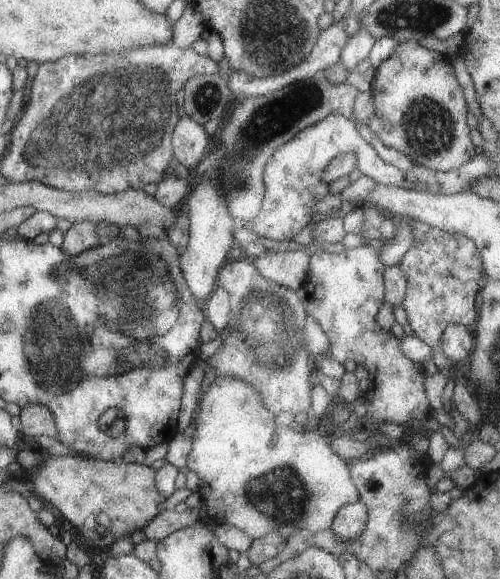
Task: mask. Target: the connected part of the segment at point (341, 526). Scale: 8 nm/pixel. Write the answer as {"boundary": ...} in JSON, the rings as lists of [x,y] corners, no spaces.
{"boundary":[[[360,500],[345,504],[336,514],[331,524],[334,537],[340,541],[357,540],[367,521],[368,507]]]}

